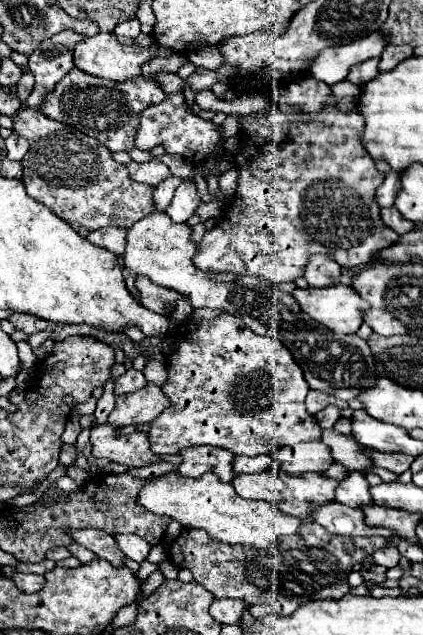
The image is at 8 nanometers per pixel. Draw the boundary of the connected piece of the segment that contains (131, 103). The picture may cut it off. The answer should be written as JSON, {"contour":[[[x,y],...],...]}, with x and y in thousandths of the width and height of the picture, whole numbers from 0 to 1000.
{"contour":[[[173,107],[130,135],[130,145],[111,151],[111,164],[92,167],[92,173],[125,189],[139,189],[158,198],[191,205],[206,214],[229,217],[262,239],[281,239],[319,233],[319,214],[329,205],[333,176],[362,164],[381,164],[390,154],[395,145],[376,135],[366,120],[324,120],[314,126],[267,129],[187,113],[187,107]]]}

